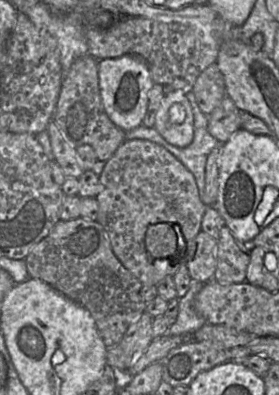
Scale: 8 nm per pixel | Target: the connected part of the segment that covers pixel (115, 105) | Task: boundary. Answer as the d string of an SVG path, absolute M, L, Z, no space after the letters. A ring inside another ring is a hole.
M123 55L119 58L102 59L98 61L99 87L103 107L110 120L125 132L142 125L147 112L149 91L154 85L147 64L133 55Z

